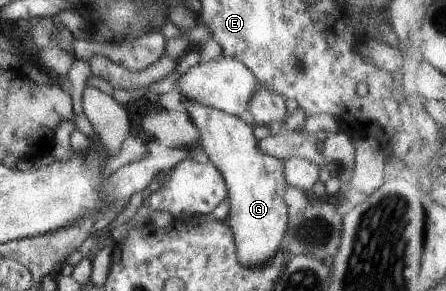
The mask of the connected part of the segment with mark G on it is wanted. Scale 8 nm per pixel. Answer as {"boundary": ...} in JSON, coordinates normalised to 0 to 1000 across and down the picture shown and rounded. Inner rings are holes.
{"boundary":[[[408,340],[422,402],[448,457],[444,512],[493,588],[511,649],[504,698],[516,698],[504,746],[529,835],[529,890],[543,918],[587,918],[619,876],[635,869],[632,821],[646,794],[646,704],[637,670],[646,629],[637,608],[637,567],[617,540],[583,519],[567,440],[534,399],[511,392],[466,361]]]}

